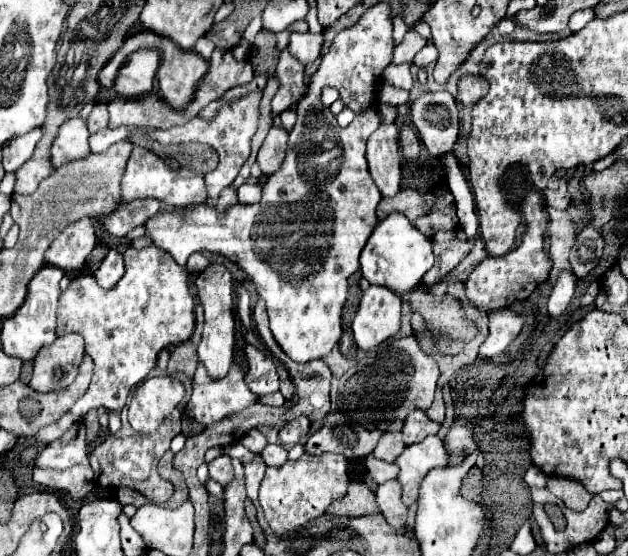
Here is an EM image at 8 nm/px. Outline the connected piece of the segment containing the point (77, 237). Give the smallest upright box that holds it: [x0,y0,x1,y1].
[45,217,97,271]

